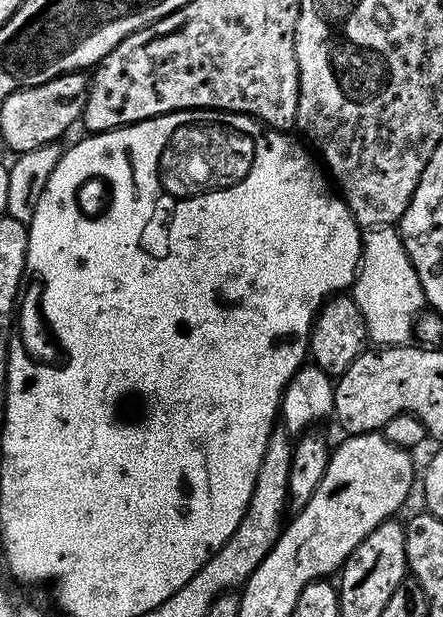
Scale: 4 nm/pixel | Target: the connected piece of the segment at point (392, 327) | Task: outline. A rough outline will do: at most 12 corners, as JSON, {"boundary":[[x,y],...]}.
{"boundary":[[396,226],[361,240],[351,288],[369,338],[399,347],[426,306]]}

